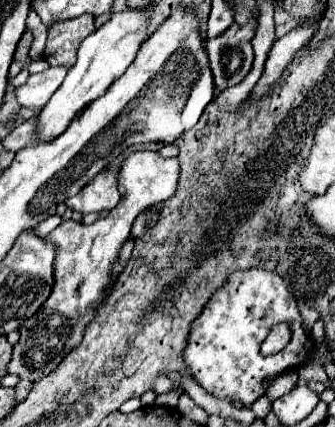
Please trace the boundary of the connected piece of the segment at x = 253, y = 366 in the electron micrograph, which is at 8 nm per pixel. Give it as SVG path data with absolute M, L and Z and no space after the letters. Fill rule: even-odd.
M253 267L253 269L245 269L245 271L233 271L227 277L227 283L219 291L215 291L215 295L211 295L211 299L207 301L207 307L203 307L203 311L199 313L199 319L195 319L195 323L191 325L191 335L187 335L187 347L183 349L183 361L185 361L191 377L209 395L215 395L219 399L229 399L231 405L241 403L243 407L249 409L255 403L255 399L265 395L271 379L275 379L277 375L281 375L289 369L299 369L305 363L309 363L311 351L313 351L311 337L309 337L307 329L303 327L303 319L299 315L299 309L297 309L297 303L295 303L291 291L287 287L287 281L267 269ZM281 321L291 323L293 337L285 349L281 349L279 353L275 353L271 357L263 357L259 351L261 343L265 341L271 327Z

